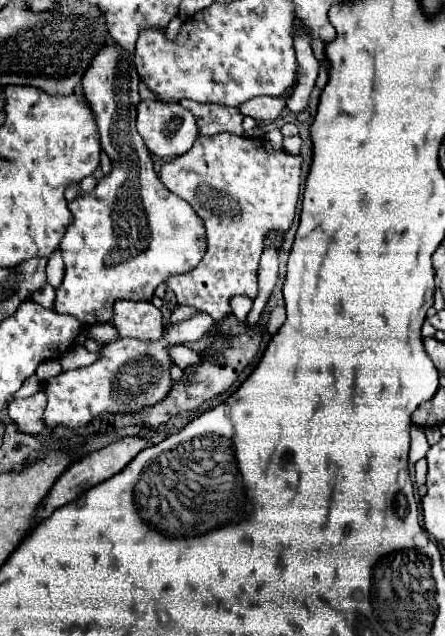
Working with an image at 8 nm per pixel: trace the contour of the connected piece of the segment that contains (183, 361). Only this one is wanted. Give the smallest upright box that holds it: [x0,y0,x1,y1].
[168,345,202,368]

